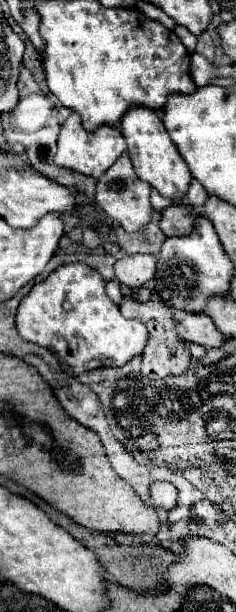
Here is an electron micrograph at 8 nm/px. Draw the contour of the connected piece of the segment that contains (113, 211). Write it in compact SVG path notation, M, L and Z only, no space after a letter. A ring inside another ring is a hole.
M122 154L122 158L116 160L116 164L98 180L96 184L96 202L126 230L126 232L136 232L140 228L146 228L150 222L150 184L142 182L132 168L130 156Z

